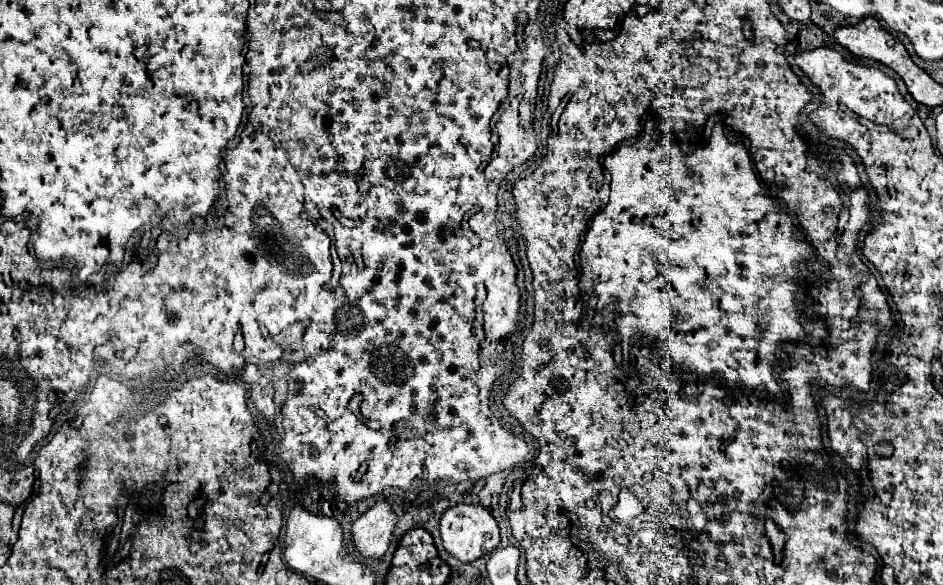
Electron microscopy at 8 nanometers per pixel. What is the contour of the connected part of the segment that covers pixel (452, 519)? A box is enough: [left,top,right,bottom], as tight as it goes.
[440,505,500,563]

